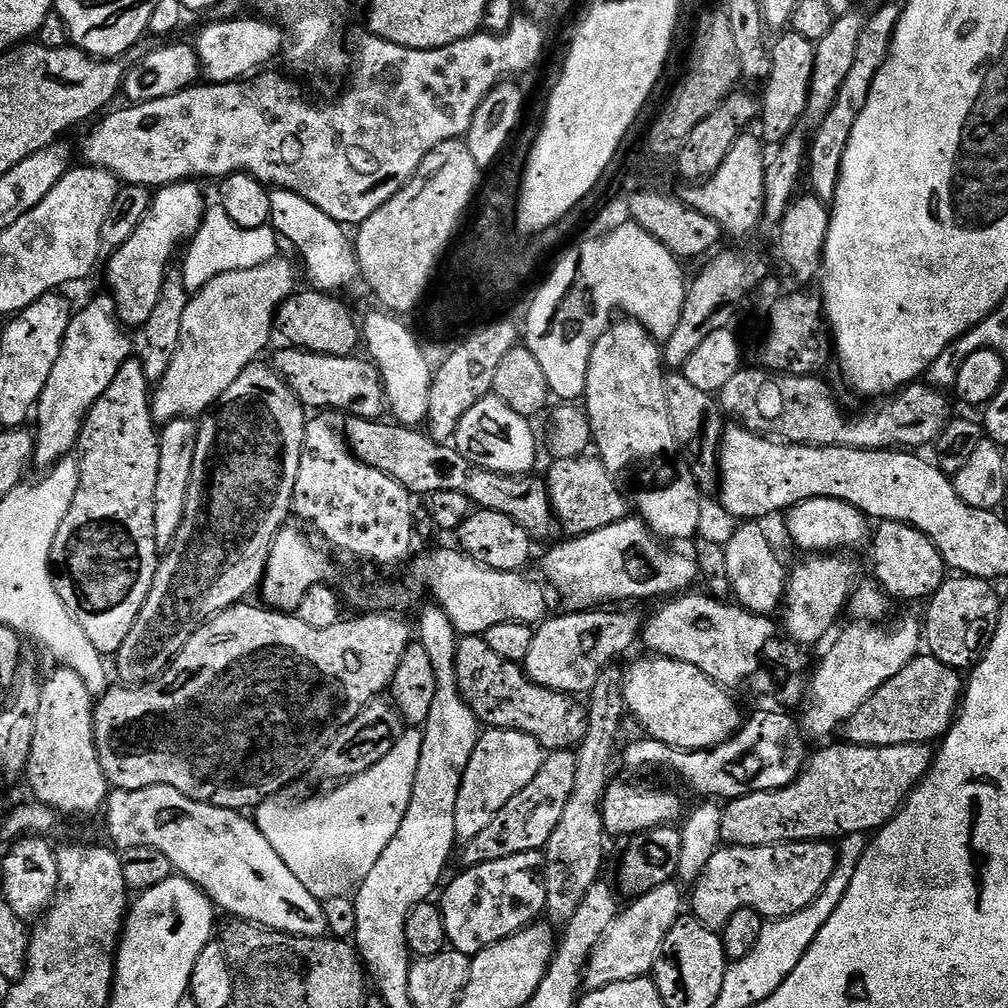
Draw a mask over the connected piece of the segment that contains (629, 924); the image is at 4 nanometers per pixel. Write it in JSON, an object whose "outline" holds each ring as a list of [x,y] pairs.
{"outline":[[[675,881],[666,882],[631,901],[605,930],[599,946],[592,952],[585,968],[585,987],[592,991],[649,975],[656,965],[662,942],[681,919],[680,907],[685,907],[686,896],[680,893]]]}

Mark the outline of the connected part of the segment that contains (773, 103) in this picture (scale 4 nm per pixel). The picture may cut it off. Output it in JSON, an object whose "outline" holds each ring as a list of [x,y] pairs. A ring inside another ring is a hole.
{"outline":[[[788,30],[776,40],[776,45],[771,45],[772,65],[769,76],[763,85],[764,96],[760,106],[758,117],[759,131],[762,133],[762,140],[765,145],[779,146],[791,132],[797,131],[800,119],[806,108],[810,82],[814,68],[814,54],[816,53],[815,43],[802,34]],[[772,144],[772,145],[771,145]]]}

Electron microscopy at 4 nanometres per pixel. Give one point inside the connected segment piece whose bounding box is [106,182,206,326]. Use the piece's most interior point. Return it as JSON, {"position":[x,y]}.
{"position":[136,272]}

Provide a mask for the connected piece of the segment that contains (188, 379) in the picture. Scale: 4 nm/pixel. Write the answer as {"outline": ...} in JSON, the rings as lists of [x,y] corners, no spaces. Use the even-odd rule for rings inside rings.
{"outline":[[[283,258],[250,270],[218,274],[218,278],[206,282],[206,286],[202,286],[188,301],[186,314],[182,314],[182,334],[178,338],[178,350],[174,350],[174,362],[170,362],[170,370],[166,370],[151,393],[153,421],[163,426],[172,420],[196,418],[209,411],[222,398],[222,394],[234,386],[236,379],[261,359],[260,351],[267,346],[272,332],[274,336],[276,312],[297,288],[296,272],[291,262]]]}

